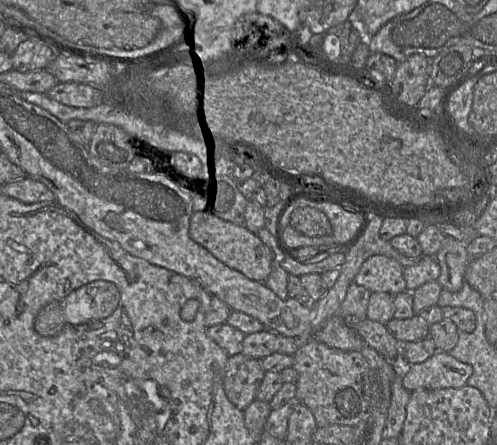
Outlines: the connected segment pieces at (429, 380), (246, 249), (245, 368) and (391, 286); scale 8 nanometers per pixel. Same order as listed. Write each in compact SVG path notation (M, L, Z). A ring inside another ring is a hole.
M437 351L422 363L405 365L402 383L409 392L460 388L467 384L472 374L473 367L470 364L458 361L448 352Z
M194 209L189 219L189 236L207 249L215 258L247 278L265 282L272 270L272 252L256 233L245 226L229 222L207 209Z
M242 353L229 357L223 383L228 400L244 412L256 399L265 373L261 360Z
M373 255L362 264L354 282L370 292L385 292L393 296L407 290L403 267L384 255Z

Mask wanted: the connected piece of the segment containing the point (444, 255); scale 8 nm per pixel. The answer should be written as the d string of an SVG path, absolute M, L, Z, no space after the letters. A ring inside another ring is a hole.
M445 236L434 258L440 266L440 275L437 281L441 287L450 292L460 291L466 268L471 260L466 250L466 243Z

